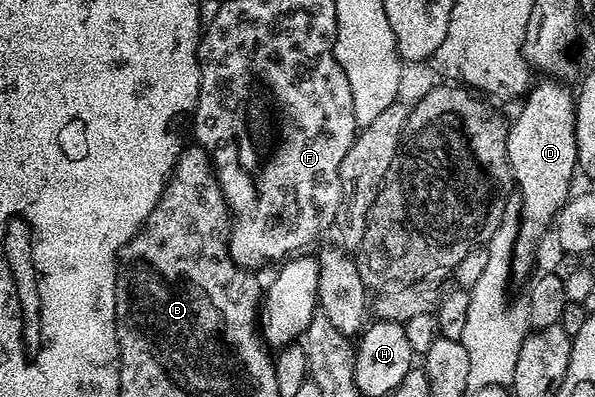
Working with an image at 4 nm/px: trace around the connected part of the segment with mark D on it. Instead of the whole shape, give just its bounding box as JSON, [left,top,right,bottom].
[506,79,578,209]

